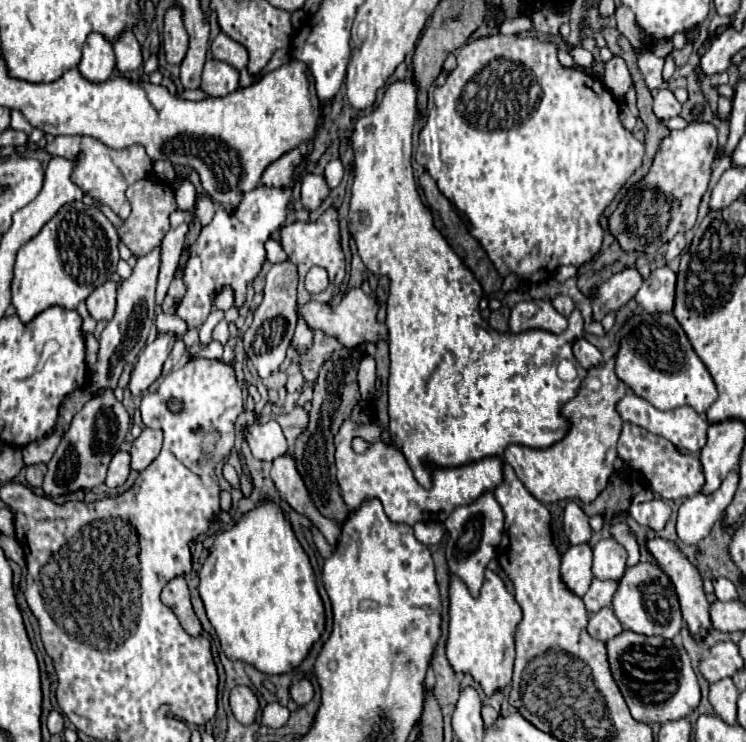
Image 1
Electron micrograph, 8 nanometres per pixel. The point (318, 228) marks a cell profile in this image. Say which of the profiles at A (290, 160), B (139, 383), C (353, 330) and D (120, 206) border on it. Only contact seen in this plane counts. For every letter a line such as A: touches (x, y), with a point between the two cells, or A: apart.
A: apart
B: apart
C: touches (312, 300)
D: apart

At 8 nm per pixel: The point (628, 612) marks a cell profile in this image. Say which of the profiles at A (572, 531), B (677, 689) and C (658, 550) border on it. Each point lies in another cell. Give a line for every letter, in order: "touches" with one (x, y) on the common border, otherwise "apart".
A: apart
B: touches (646, 635)
C: touches (674, 590)

